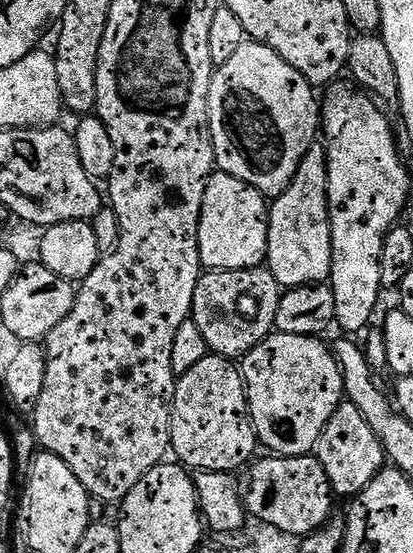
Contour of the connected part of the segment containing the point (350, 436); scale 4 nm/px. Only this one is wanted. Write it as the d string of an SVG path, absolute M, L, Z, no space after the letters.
M349 402L339 404L337 410L328 418L324 430L316 445L316 455L320 466L324 466L324 474L328 474L330 489L335 497L353 498L366 489L380 474L387 463L386 451L382 449L380 438L372 426L368 426L368 418L356 410Z

